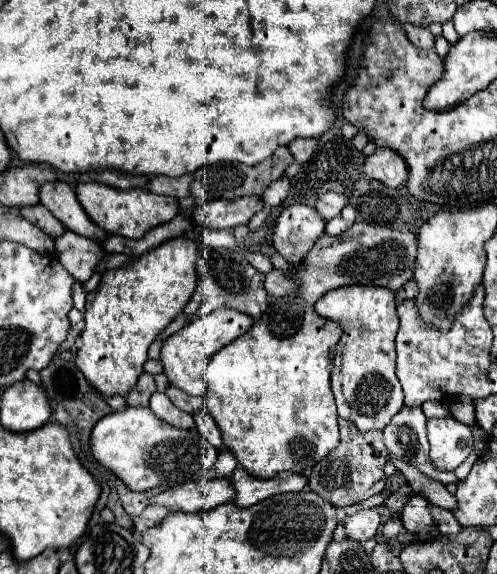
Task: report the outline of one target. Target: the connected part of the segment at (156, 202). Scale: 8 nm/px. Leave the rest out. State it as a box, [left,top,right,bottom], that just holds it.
[77,181,179,239]

